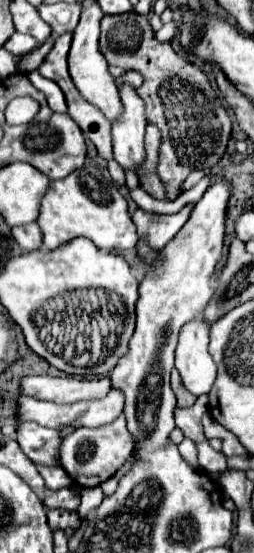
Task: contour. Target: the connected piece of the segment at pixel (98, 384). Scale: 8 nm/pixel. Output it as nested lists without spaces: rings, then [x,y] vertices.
[[[24,377],[20,383],[24,395],[52,401],[52,403],[76,403],[84,399],[100,399],[110,391],[106,377],[76,379],[76,377]]]

